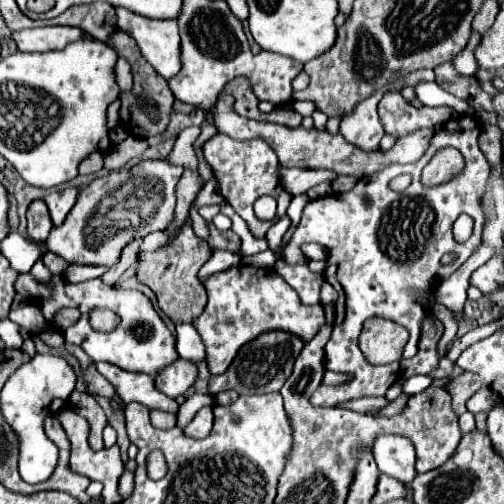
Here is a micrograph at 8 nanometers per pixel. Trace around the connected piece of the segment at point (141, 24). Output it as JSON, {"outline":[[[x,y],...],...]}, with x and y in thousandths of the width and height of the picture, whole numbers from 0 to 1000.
{"outline":[[[232,16],[232,52],[272,79],[284,115],[323,155],[335,159],[359,143],[359,71],[347,40],[300,40]]]}

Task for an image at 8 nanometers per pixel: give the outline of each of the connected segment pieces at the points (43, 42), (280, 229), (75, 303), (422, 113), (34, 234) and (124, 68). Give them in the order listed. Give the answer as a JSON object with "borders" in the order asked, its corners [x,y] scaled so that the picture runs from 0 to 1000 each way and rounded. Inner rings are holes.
{"borders":[[[[81,52],[81,56],[38,60],[26,67],[34,95],[42,103],[121,99],[137,83],[169,79],[169,71],[173,71],[173,63],[153,52]]],[[[558,433],[558,437],[550,437],[538,452],[534,452],[534,460],[530,460],[530,476],[534,476],[534,492],[538,496],[550,496],[554,492],[554,480],[558,480],[558,472],[562,472],[562,464],[565,464],[565,456],[577,448],[577,437],[573,433]]],[[[109,552],[105,587],[97,595],[81,595],[85,623],[101,639],[105,623],[117,611],[137,611],[137,607],[153,611],[161,619],[161,631],[149,647],[137,647],[125,659],[125,671],[141,683],[157,683],[177,702],[177,710],[185,718],[216,718],[216,722],[228,722],[252,738],[288,738],[296,746],[308,746],[312,734],[323,734],[327,726],[343,722],[355,710],[355,702],[347,694],[347,667],[319,639],[300,595],[280,579],[208,567],[200,556],[137,563],[125,552]],[[188,611],[216,611],[240,627],[240,643],[232,647],[228,659],[204,663],[204,659],[192,659],[181,651],[177,619]]],[[[768,183],[748,210],[748,222],[760,242],[764,266],[776,266],[784,274],[819,266],[839,250],[867,258],[867,250],[903,230],[899,214],[891,210],[823,214],[819,206],[808,206],[808,198],[792,183]]],[[[65,397],[54,413],[54,464],[69,480],[93,476],[105,444],[97,433],[97,417],[85,397]]],[[[234,117],[228,131],[228,157],[240,179],[258,181],[264,173],[260,129],[244,117]]]]}

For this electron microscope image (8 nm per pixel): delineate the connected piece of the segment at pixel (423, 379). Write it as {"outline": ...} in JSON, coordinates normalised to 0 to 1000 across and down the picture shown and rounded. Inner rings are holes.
{"outline":[[[815,746],[808,750],[808,758],[800,762],[800,778],[819,786],[819,782],[831,782],[839,778],[843,770],[851,770],[851,746]]]}

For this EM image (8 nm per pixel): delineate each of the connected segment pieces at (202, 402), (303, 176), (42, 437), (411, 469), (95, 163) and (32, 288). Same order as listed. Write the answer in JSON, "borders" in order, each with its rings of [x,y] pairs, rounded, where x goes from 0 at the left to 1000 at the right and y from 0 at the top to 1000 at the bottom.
{"borders":[[[[387,780],[371,788],[371,794],[355,808],[355,817],[351,819],[355,829],[349,843],[365,851],[403,806],[419,804],[425,804],[425,786],[417,782]]],[[[558,337],[562,369],[579,389],[603,385],[637,361],[661,361],[665,353],[669,345],[657,337]]],[[[73,702],[62,718],[46,722],[6,766],[2,774],[2,813],[10,833],[38,865],[38,940],[58,960],[77,960],[97,952],[113,925],[113,885],[93,869],[85,837],[97,825],[113,825],[125,806],[137,798],[141,778],[149,774],[153,742],[133,722],[129,710],[117,706],[85,706]]],[[[788,861],[752,865],[740,881],[740,909],[748,917],[752,937],[800,960],[815,960],[827,944],[823,889],[808,869],[796,869]]],[[[185,302],[157,329],[157,345],[165,345],[165,349],[188,345],[188,341],[200,341],[200,337],[204,337],[204,306],[200,302]]],[[[40,544],[30,560],[34,583],[42,583],[54,595],[73,595],[73,591],[97,591],[101,575],[89,571],[81,560],[73,560],[60,544]]]]}

